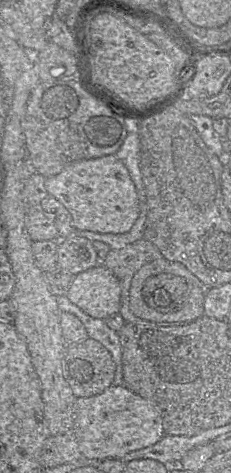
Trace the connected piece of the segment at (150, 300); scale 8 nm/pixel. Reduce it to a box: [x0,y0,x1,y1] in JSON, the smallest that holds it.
[141,273,188,313]

